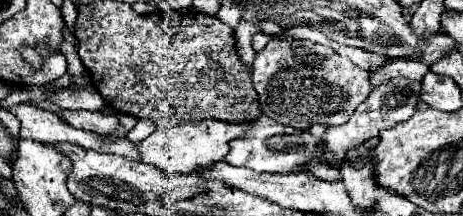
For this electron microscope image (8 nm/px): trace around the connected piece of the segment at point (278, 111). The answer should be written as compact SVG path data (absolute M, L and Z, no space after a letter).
M269 41L257 55L251 71L253 87L259 93L261 113L275 123L291 125L295 129L309 129L313 123L341 125L355 107L363 103L371 85L367 71L353 65L347 57L337 55L331 47L317 45L313 41Z

